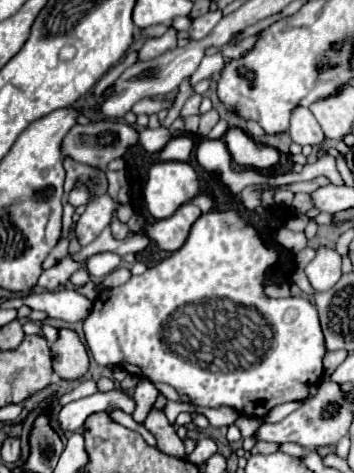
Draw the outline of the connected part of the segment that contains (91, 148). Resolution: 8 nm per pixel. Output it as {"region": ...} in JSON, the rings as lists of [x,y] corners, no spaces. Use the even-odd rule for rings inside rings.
{"region":[[[105,119],[105,121],[87,123],[87,125],[73,125],[69,129],[69,133],[65,135],[63,143],[61,143],[61,153],[65,157],[71,157],[77,163],[85,163],[85,165],[91,165],[91,167],[105,169],[109,161],[123,157],[125,151],[127,151],[127,147],[135,145],[137,141],[139,141],[137,131],[131,125],[127,125],[123,121]]]}

